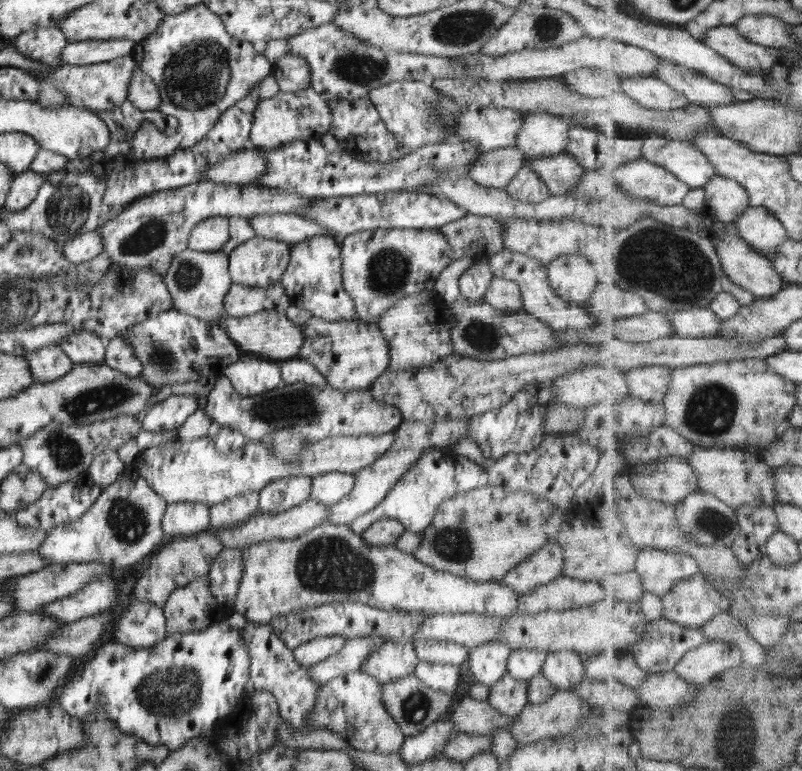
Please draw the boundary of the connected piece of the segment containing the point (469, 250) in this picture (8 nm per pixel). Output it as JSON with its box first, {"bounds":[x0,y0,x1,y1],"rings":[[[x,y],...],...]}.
{"bounds":[439,214,504,262],"rings":[[[467,214],[439,230],[450,244],[450,262],[464,256],[490,258],[504,249],[503,226],[497,217]]]}

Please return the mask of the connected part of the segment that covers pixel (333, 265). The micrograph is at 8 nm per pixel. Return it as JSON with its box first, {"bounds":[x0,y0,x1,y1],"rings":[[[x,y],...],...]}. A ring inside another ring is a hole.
{"bounds":[280,236,357,322],"rings":[[[326,236],[291,244],[290,261],[280,279],[291,305],[310,311],[312,317],[326,318],[328,322],[357,319],[354,302],[342,284],[342,257],[340,239]]]}

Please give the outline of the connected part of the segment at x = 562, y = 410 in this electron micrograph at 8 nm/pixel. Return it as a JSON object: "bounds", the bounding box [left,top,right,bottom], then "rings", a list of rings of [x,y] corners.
{"bounds":[543,404,585,433],"rings":[[[556,404],[549,407],[543,422],[543,429],[547,433],[571,433],[585,421],[583,407],[576,405]]]}

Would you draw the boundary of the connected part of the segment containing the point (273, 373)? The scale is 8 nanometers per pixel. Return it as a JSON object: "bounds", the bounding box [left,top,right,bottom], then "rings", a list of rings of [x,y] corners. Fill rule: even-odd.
{"bounds":[221,359,282,396],"rings":[[[238,359],[229,364],[221,375],[230,380],[240,396],[255,396],[276,389],[282,384],[280,367],[270,360]]]}

